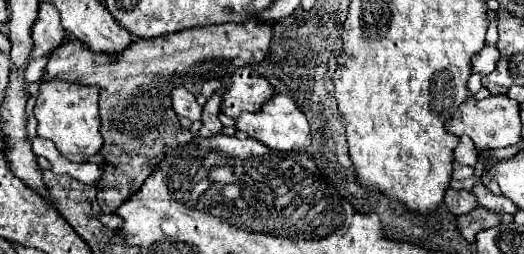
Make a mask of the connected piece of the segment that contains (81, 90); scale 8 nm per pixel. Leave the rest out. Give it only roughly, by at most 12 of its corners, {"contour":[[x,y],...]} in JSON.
{"contour":[[40,81],[38,135],[84,163],[102,147],[98,87]]}

